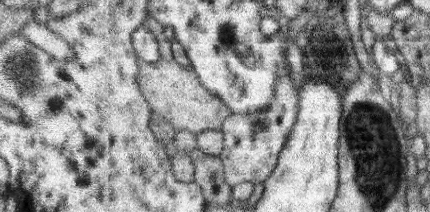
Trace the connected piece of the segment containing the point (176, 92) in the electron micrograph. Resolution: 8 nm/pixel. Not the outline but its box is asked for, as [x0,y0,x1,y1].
[139,58,234,134]

